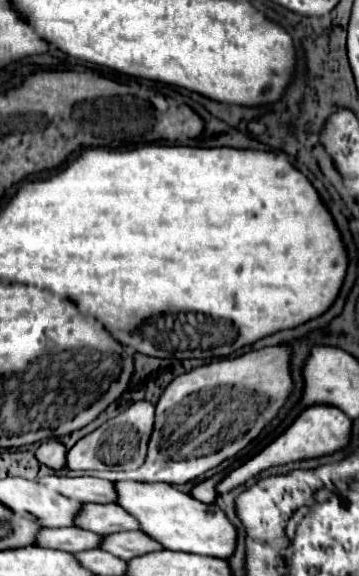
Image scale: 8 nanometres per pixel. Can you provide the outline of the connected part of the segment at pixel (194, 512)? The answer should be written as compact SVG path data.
M118 481L116 493L118 505L138 521L140 531L150 535L164 549L226 559L236 547L236 529L216 505L200 503L168 483Z

